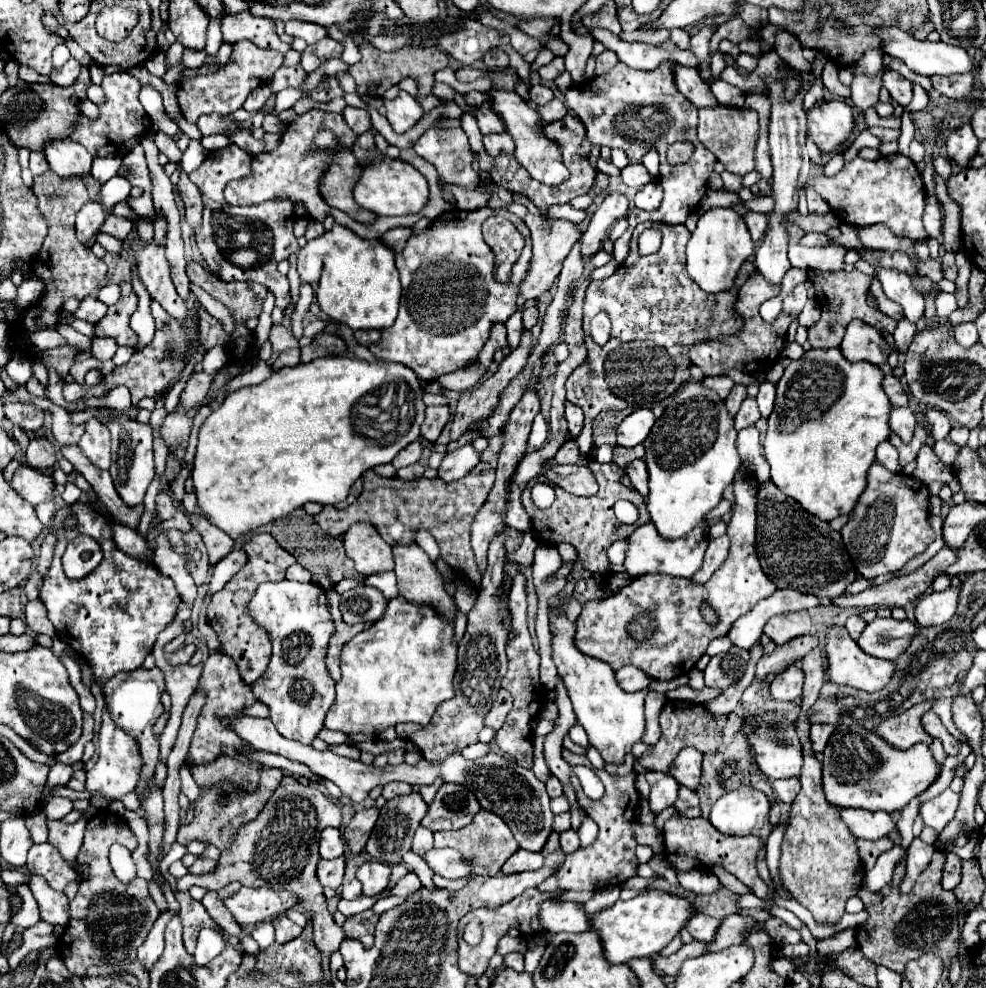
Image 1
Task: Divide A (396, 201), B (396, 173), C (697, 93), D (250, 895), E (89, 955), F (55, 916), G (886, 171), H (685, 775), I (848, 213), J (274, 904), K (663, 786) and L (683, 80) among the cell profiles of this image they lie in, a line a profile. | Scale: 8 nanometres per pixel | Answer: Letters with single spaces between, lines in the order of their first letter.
A B
C L
D J
E
F
G I
H
K

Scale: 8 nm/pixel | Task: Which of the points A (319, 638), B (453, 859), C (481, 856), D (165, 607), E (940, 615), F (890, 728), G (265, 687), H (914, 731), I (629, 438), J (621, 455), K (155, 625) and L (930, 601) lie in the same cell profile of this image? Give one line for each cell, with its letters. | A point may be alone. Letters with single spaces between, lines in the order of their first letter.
A G
B
C
D K
E L
F H
I
J

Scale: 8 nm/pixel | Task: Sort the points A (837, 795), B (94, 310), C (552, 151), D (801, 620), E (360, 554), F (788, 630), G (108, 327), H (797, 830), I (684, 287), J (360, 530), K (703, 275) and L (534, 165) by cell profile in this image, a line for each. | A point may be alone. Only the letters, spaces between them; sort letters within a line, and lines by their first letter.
A
B
C L
D F
E J
G
H
I
K

